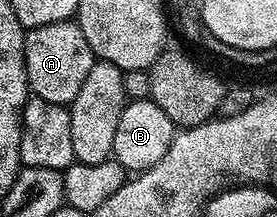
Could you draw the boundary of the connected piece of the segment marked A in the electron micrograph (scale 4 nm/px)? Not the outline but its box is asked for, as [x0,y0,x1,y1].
[23,20,97,107]

